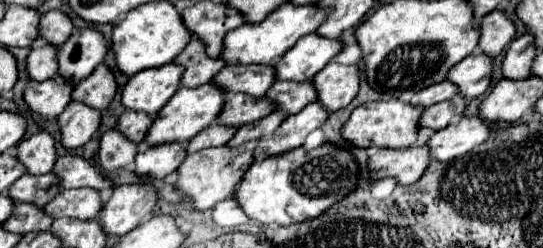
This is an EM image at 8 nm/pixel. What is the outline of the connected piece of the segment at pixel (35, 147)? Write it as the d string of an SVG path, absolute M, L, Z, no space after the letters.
M36 133L30 139L18 143L18 161L26 167L30 175L44 175L52 171L56 163L56 149L54 139L50 133Z

